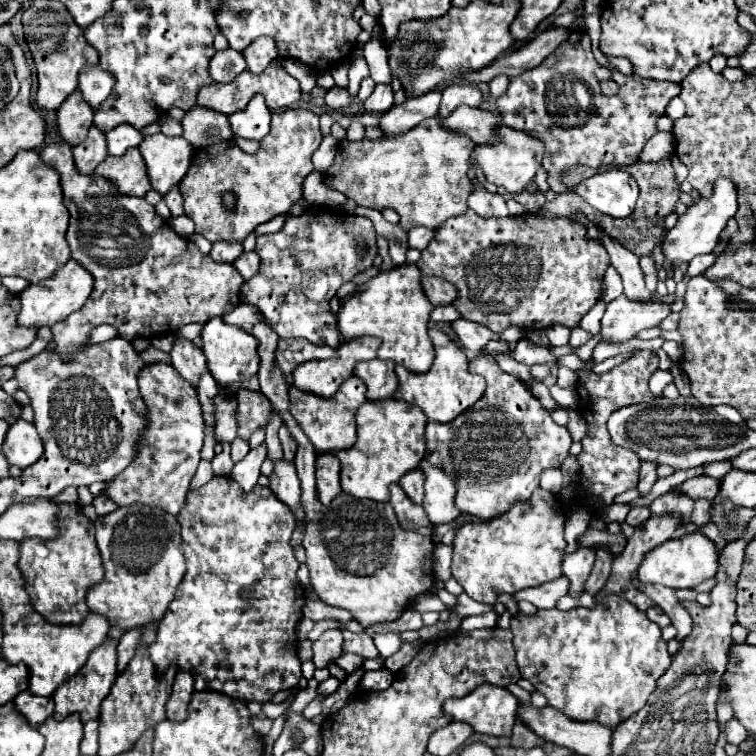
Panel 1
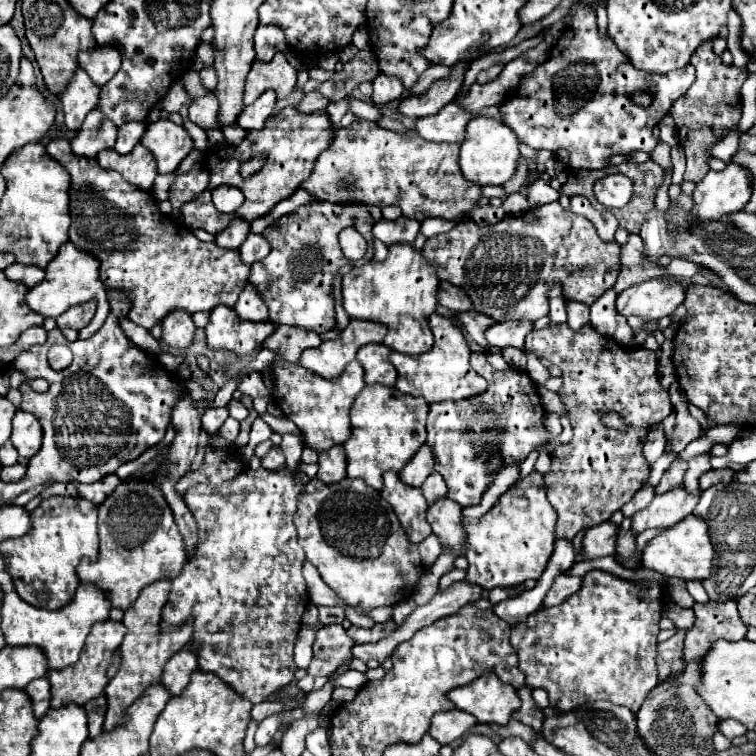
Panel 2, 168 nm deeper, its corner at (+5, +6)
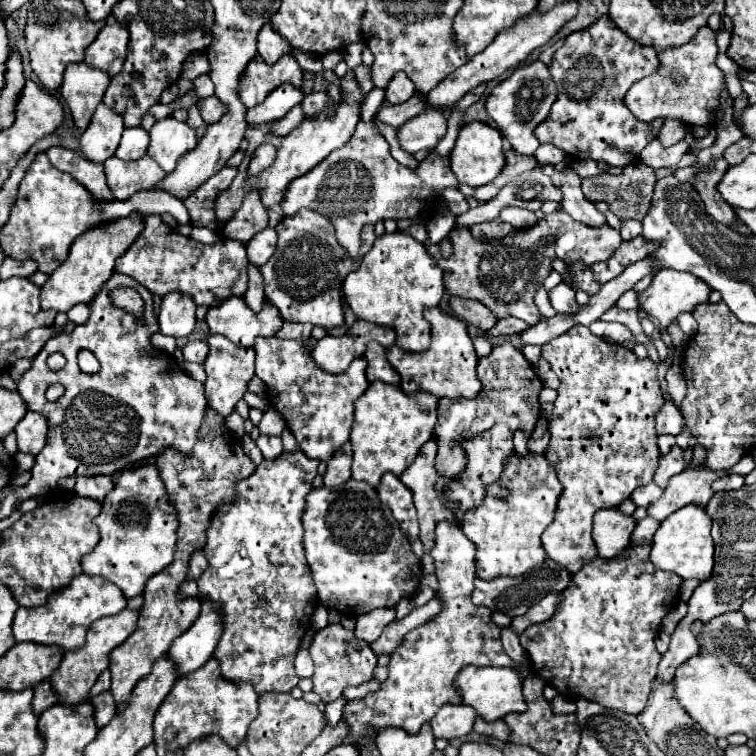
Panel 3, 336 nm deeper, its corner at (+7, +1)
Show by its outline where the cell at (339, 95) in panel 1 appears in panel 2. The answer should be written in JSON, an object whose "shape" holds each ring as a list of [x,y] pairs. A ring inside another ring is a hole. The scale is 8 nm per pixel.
{"shape":[[[308,92],[308,94],[304,94],[304,98],[296,106],[296,110],[298,112],[316,112],[316,110],[324,110],[326,106],[328,106],[328,100],[320,92]]]}

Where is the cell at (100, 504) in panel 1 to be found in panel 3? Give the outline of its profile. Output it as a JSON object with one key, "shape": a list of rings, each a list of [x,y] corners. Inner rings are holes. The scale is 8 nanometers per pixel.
{"shape":[[[98,475],[98,477],[92,477],[92,479],[76,479],[76,489],[74,491],[82,497],[90,497],[90,499],[102,503],[104,497],[112,491],[112,487],[114,487],[112,477]]]}

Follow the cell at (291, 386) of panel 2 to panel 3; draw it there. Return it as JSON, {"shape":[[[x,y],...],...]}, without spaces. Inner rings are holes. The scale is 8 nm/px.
{"shape":[[[276,337],[268,339],[256,339],[256,375],[266,383],[268,393],[266,399],[270,407],[274,407],[282,419],[286,421],[286,427],[292,431],[296,437],[300,449],[304,451],[306,457],[318,459],[318,461],[328,461],[330,455],[336,451],[336,447],[344,445],[350,435],[352,427],[352,413],[354,413],[354,401],[366,391],[368,381],[364,375],[366,369],[366,359],[354,359],[350,367],[340,373],[340,375],[328,375],[326,371],[320,371],[316,363],[312,363],[310,353],[304,349],[304,343],[292,343],[292,341],[280,341]]]}

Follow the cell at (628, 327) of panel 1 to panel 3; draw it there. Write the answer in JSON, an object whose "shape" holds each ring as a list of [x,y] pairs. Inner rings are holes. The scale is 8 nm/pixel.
{"shape":[[[658,271],[654,275],[654,281],[652,285],[638,293],[638,309],[646,311],[648,317],[652,321],[656,321],[660,325],[661,339],[666,345],[673,348],[674,354],[677,353],[677,348],[673,345],[670,336],[667,333],[666,327],[684,311],[692,311],[698,303],[706,303],[708,301],[708,295],[710,295],[710,287],[706,283],[700,283],[700,279],[688,275],[688,273],[680,273],[680,271]]]}

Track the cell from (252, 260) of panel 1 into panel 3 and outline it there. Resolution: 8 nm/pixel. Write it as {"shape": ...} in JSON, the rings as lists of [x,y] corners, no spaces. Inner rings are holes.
{"shape":[[[266,227],[264,231],[256,233],[248,243],[246,243],[246,253],[248,261],[256,267],[262,267],[274,253],[276,247],[276,231],[272,227]]]}

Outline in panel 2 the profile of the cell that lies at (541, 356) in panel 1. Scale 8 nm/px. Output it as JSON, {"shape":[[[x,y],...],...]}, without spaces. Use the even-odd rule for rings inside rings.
{"shape":[[[552,324],[542,330],[534,330],[526,336],[526,352],[536,354],[538,358],[548,358],[552,364],[562,368],[563,385],[558,396],[568,412],[574,436],[568,444],[552,452],[552,466],[544,474],[544,480],[548,486],[548,500],[558,514],[554,536],[572,540],[580,530],[610,520],[610,516],[630,502],[630,498],[648,482],[650,464],[642,454],[642,446],[648,430],[654,424],[660,424],[672,412],[672,404],[668,390],[658,382],[658,358],[654,352],[644,350],[642,346],[620,346],[614,338],[598,334],[590,324],[582,326],[582,330],[570,330],[566,324]],[[612,410],[622,414],[628,426],[626,434],[618,434],[602,426],[602,414]]]}

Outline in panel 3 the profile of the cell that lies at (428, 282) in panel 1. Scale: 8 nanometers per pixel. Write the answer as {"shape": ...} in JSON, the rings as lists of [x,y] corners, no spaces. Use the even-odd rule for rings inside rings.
{"shape":[[[450,297],[450,309],[458,319],[472,323],[474,327],[478,327],[482,331],[490,329],[496,323],[496,317],[488,311],[488,307],[484,307],[482,303],[474,301],[474,299]]]}

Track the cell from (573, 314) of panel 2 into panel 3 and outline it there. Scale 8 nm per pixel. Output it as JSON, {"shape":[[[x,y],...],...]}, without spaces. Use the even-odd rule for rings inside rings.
{"shape":[[[560,283],[556,285],[552,291],[550,291],[550,303],[552,307],[556,309],[556,313],[566,313],[566,315],[574,315],[576,311],[580,311],[580,305],[576,303],[576,297],[574,297],[574,291],[572,287]]]}

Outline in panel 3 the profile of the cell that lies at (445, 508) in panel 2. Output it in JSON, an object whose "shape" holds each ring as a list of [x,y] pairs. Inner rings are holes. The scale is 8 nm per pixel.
{"shape":[[[440,521],[436,525],[436,541],[434,541],[434,547],[430,551],[432,559],[434,559],[434,565],[436,565],[436,577],[438,577],[438,591],[436,591],[436,597],[442,599],[444,607],[440,611],[440,615],[436,615],[436,619],[428,621],[426,625],[418,627],[416,631],[410,631],[402,645],[392,653],[390,657],[390,663],[388,663],[388,679],[380,685],[380,689],[376,693],[370,693],[366,695],[364,699],[354,699],[354,701],[348,701],[346,707],[344,707],[344,713],[342,713],[342,719],[346,721],[346,725],[350,727],[350,733],[348,737],[342,739],[344,745],[354,745],[354,747],[360,747],[360,739],[366,739],[370,741],[372,739],[372,733],[366,731],[366,727],[370,725],[372,731],[374,731],[374,737],[386,729],[386,727],[398,727],[398,729],[404,729],[408,733],[418,733],[420,727],[424,723],[428,723],[442,705],[460,705],[460,695],[456,695],[456,689],[454,689],[454,679],[456,675],[466,667],[466,665],[492,665],[492,667],[510,667],[510,669],[516,669],[520,673],[520,679],[524,681],[530,671],[528,667],[524,667],[524,663],[518,663],[514,659],[510,659],[502,647],[502,641],[500,641],[500,627],[490,619],[492,611],[488,607],[478,607],[472,603],[470,595],[472,595],[472,587],[474,587],[474,547],[472,547],[472,541],[468,541],[464,535],[462,535],[462,529],[456,525],[456,523],[450,523],[450,521]]]}

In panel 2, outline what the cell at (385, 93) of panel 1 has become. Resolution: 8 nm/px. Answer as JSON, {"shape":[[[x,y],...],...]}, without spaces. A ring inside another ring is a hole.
{"shape":[[[380,74],[380,76],[372,82],[372,86],[374,86],[372,104],[376,104],[376,106],[394,102],[394,100],[402,98],[402,94],[404,94],[402,82],[398,82],[398,78],[390,78],[390,76],[384,76],[384,74]]]}

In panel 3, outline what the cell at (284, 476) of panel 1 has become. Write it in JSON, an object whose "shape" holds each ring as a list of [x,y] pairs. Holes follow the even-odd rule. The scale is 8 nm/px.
{"shape":[[[260,435],[256,445],[260,447],[266,461],[272,461],[282,453],[282,439],[280,437],[264,437],[264,435]]]}

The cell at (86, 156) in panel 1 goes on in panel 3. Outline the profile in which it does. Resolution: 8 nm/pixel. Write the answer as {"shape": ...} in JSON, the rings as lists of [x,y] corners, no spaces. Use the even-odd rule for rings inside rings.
{"shape":[[[100,105],[96,109],[96,113],[92,115],[90,125],[86,127],[86,131],[80,137],[80,151],[82,151],[84,159],[102,163],[104,159],[112,157],[120,143],[122,131],[124,131],[124,123],[122,123],[120,115],[116,115],[114,111],[108,111],[108,107]]]}

